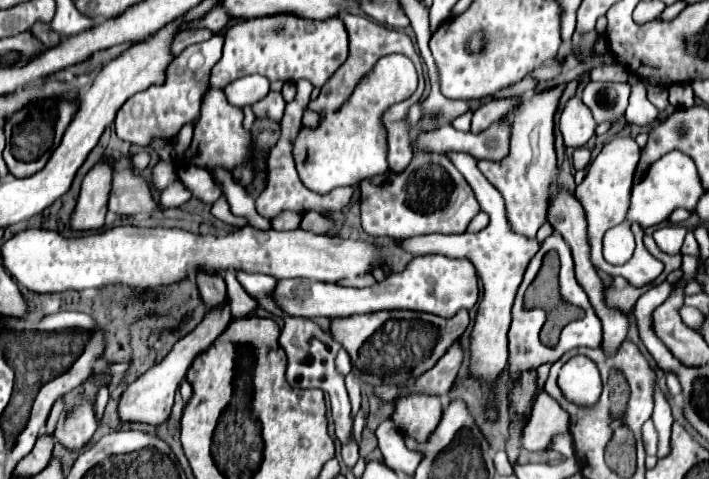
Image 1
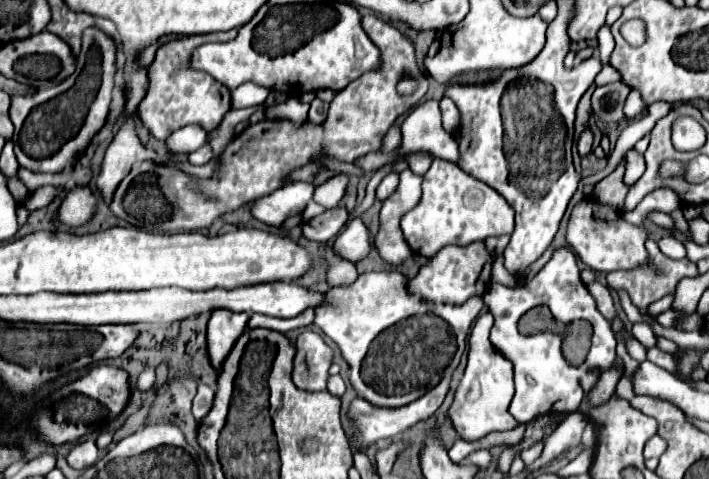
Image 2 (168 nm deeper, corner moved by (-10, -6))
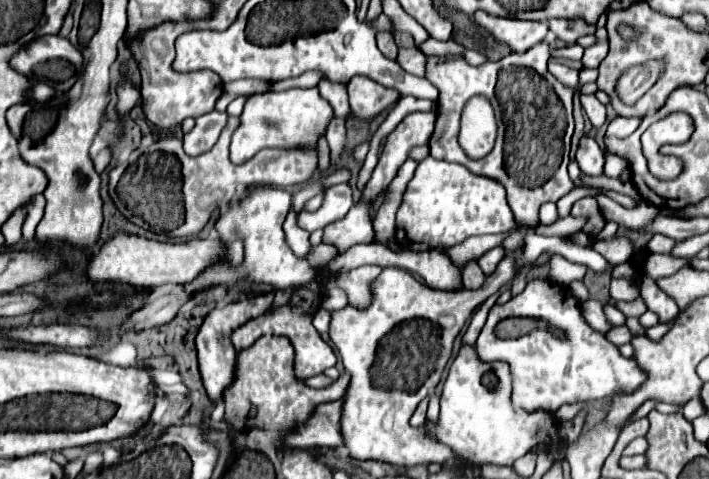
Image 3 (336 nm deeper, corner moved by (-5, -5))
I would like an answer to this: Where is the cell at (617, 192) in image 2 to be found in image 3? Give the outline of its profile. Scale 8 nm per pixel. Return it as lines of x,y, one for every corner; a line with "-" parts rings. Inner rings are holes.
617,116
615,120
609,122
609,128
607,128
607,138
627,138
637,126
639,126
639,118
623,118
623,116

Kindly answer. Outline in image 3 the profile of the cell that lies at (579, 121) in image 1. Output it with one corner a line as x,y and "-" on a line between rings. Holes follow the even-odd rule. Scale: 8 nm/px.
589,136
581,138
581,142
577,146
577,152
575,152
575,160
577,160
583,174
587,174
587,176
603,174
603,162
605,162
603,150

